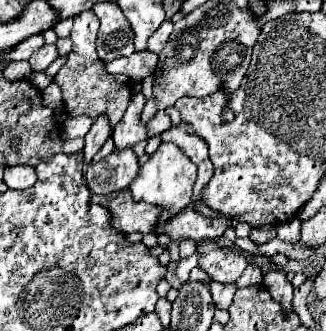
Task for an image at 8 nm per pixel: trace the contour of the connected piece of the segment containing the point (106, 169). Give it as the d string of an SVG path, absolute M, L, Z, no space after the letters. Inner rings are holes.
M133 149L113 151L99 163L89 163L85 169L87 187L95 195L109 195L127 189L139 173L137 155Z

